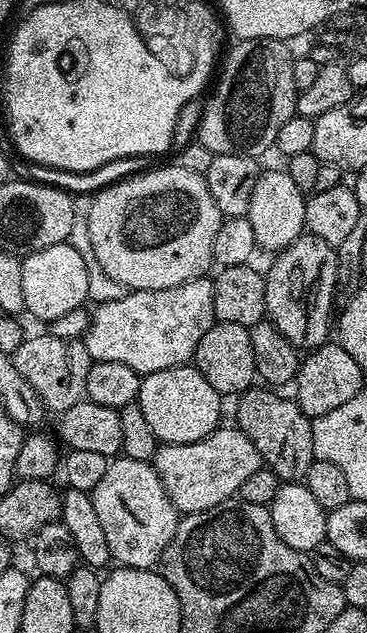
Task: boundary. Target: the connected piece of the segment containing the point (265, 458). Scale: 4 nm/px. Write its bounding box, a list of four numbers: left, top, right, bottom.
[235,388,317,483]

